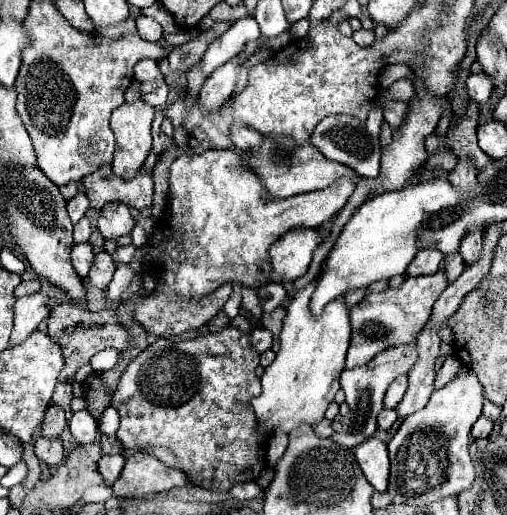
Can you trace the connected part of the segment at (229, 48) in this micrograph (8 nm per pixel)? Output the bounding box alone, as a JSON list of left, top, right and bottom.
[200,17,260,79]

